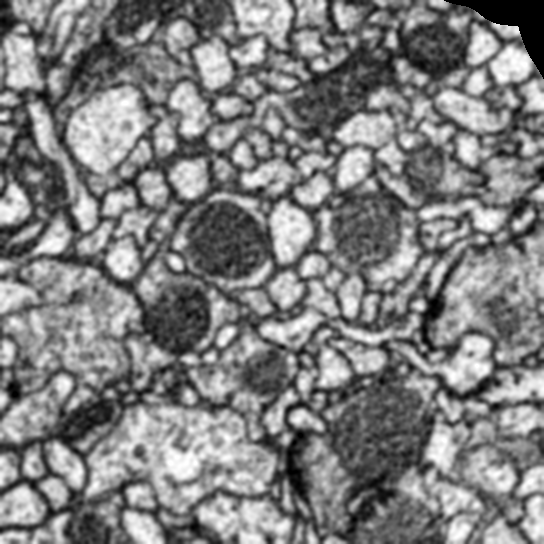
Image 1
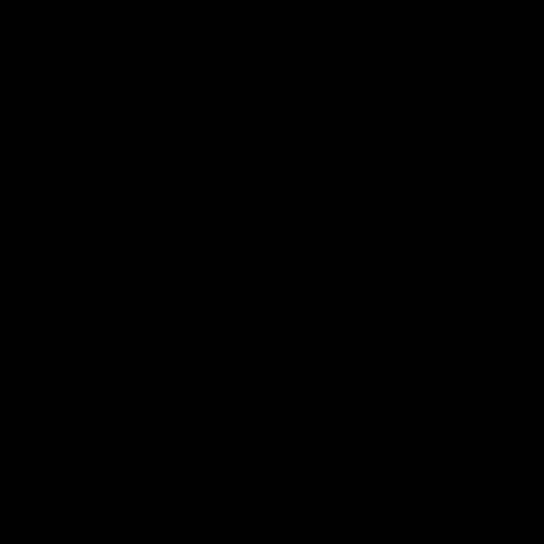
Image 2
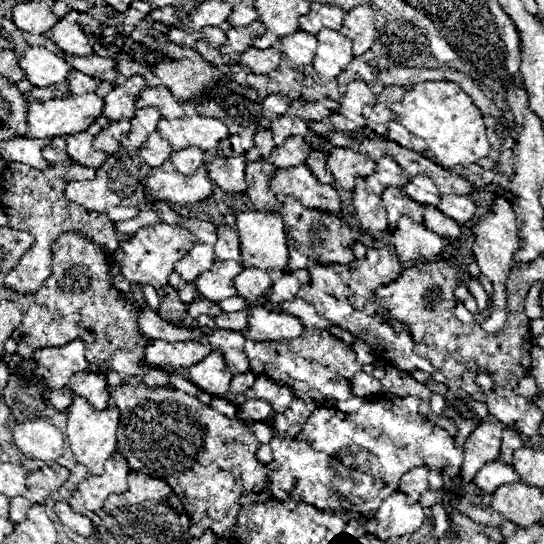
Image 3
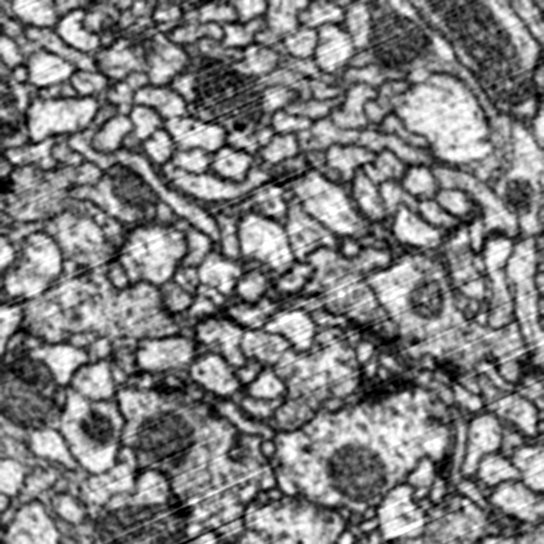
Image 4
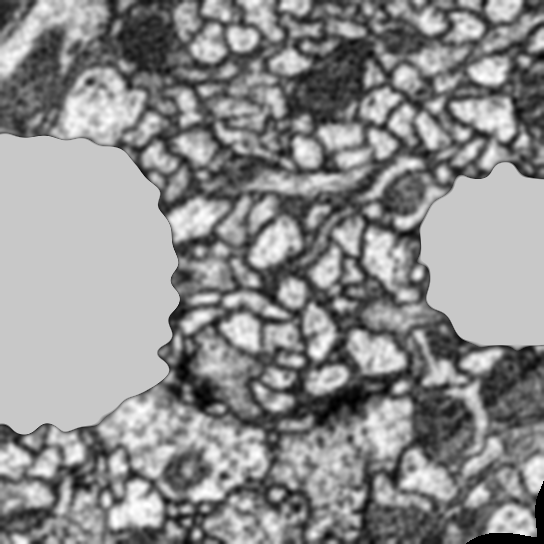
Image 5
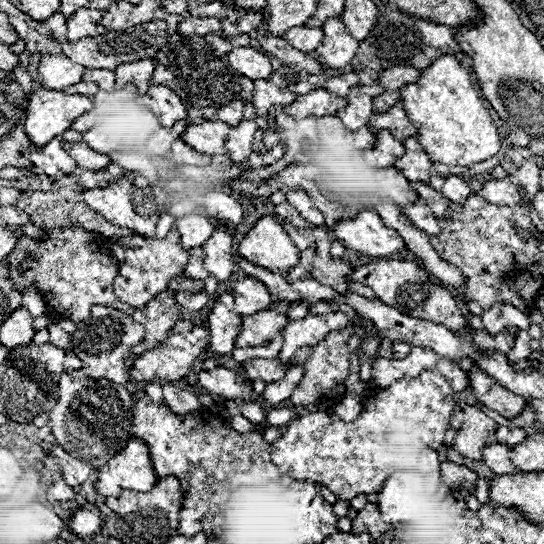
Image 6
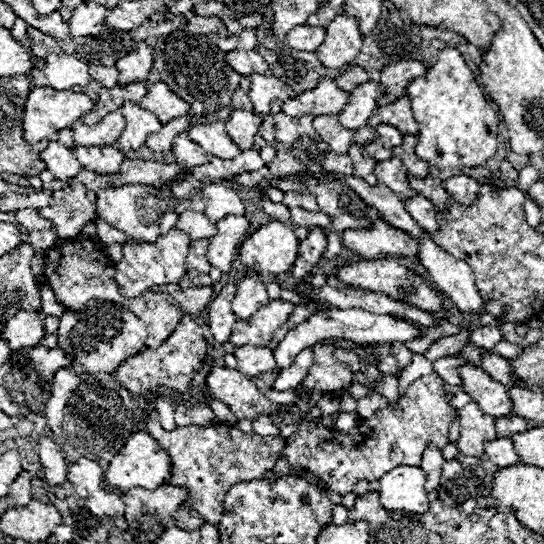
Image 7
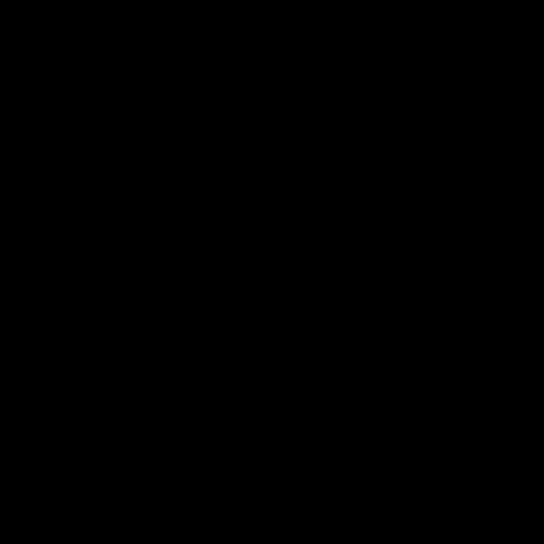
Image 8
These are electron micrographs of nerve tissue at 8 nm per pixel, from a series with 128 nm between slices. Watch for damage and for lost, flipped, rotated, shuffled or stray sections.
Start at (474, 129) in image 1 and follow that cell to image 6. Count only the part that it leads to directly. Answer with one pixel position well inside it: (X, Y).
(50, 113)

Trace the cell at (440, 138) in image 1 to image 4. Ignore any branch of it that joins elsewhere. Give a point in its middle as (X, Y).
(109, 139)

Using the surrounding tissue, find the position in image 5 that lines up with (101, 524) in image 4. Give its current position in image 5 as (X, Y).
(442, 524)

